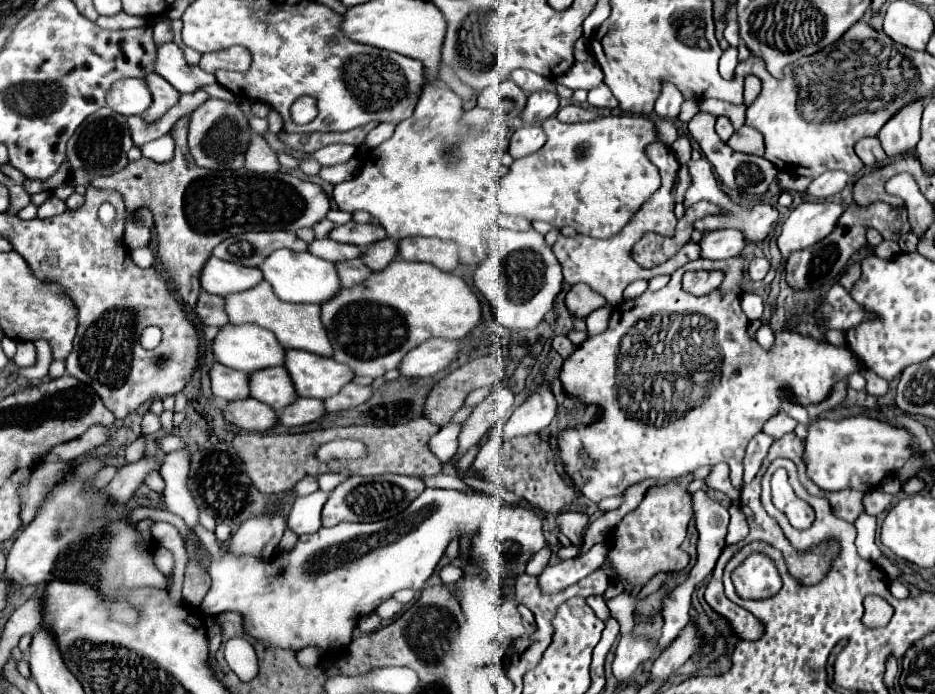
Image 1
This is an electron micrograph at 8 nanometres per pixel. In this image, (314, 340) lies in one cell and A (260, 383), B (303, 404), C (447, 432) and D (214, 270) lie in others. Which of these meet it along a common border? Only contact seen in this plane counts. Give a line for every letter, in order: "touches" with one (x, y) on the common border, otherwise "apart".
A: apart
B: apart
C: apart
D: touches (243, 290)

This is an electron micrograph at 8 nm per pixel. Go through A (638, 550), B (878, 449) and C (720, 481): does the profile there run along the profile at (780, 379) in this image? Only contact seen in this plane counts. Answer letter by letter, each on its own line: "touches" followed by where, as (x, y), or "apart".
A: touches (681, 477)
B: touches (797, 404)
C: touches (728, 474)

